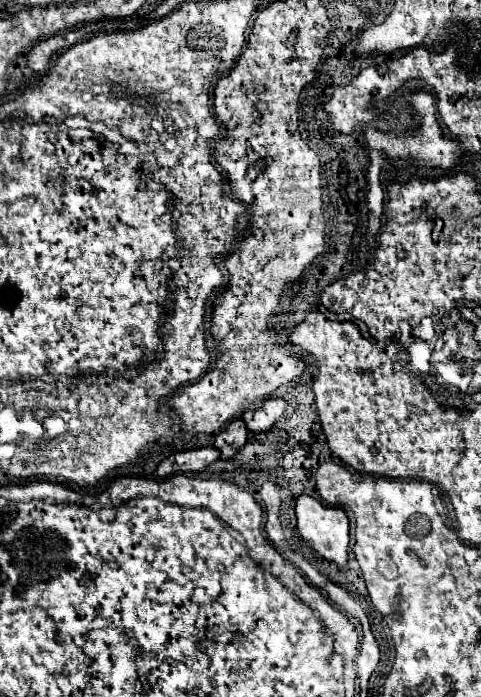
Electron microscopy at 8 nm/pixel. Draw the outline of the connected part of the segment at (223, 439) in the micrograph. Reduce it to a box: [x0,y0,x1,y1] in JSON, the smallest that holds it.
[215,419,247,459]

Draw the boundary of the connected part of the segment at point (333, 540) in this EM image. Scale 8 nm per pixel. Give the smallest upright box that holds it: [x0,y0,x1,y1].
[297,495,349,563]

